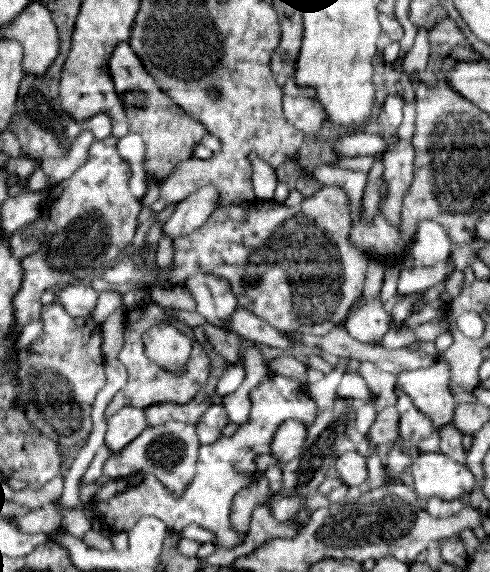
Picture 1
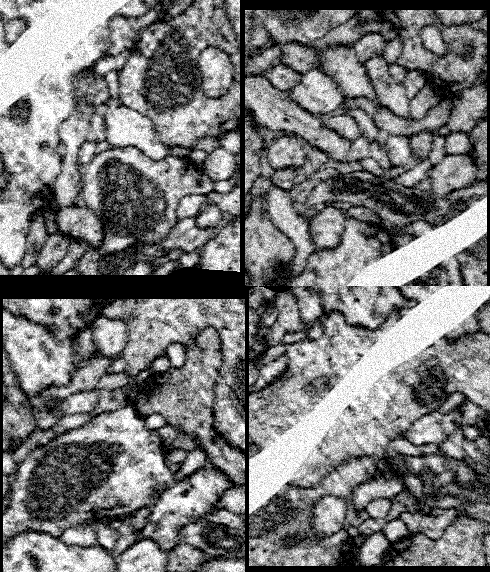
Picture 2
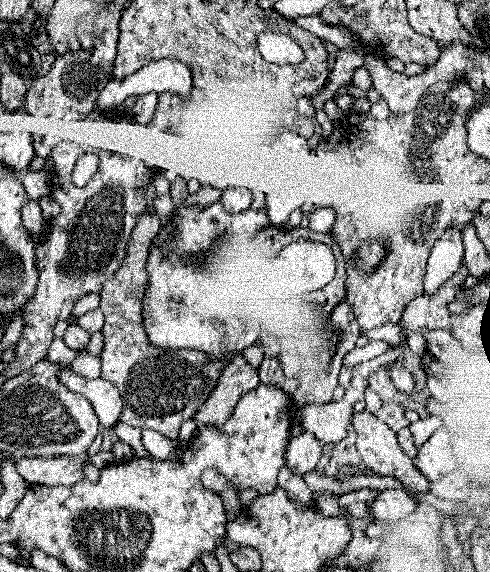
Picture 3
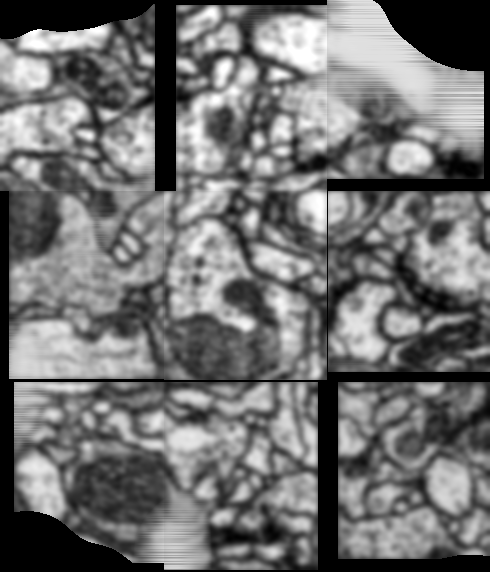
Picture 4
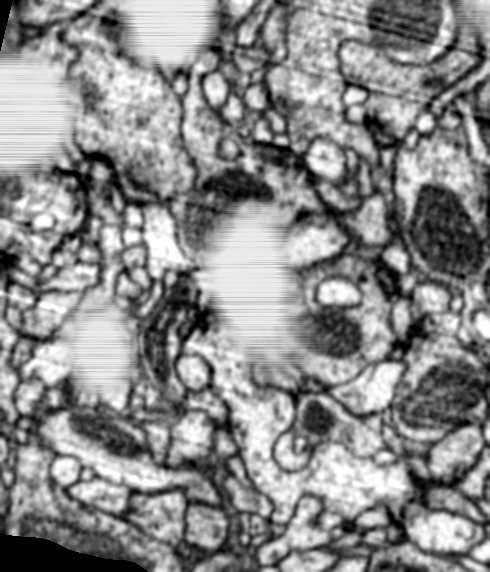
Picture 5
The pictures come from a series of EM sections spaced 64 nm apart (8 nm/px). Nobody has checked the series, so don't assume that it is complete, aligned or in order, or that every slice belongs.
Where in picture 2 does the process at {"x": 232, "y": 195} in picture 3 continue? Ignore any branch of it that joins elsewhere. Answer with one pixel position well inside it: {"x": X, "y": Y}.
{"x": 109, "y": 336}

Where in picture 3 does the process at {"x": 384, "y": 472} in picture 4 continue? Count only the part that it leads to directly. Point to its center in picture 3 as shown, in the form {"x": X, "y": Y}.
{"x": 479, "y": 501}

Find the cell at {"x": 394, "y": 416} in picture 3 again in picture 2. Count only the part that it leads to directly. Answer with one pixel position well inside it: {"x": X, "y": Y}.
{"x": 377, "y": 151}

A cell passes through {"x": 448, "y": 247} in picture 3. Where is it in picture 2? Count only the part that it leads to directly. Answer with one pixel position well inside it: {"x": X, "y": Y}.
{"x": 269, "y": 372}

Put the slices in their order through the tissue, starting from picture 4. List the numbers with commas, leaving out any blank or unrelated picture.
4, 1, 5, 2, 3

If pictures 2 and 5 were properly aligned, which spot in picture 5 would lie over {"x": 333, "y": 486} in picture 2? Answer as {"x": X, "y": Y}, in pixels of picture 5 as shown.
{"x": 201, "y": 147}

